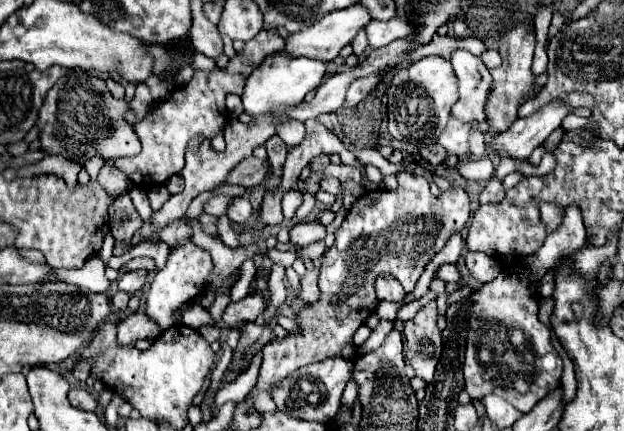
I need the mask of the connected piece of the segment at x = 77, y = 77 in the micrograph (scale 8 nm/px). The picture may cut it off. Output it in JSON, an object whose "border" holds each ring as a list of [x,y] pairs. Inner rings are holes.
{"border":[[[78,72],[62,76],[58,84],[54,84],[54,88],[48,92],[36,122],[36,126],[40,126],[42,150],[48,154],[60,154],[78,164],[86,164],[86,160],[90,160],[94,154],[102,154],[102,158],[138,154],[140,142],[134,128],[128,122],[122,122],[126,106],[128,102],[116,100],[106,90],[104,80],[100,78],[92,78]],[[108,124],[114,126],[114,132],[110,136]]]}

